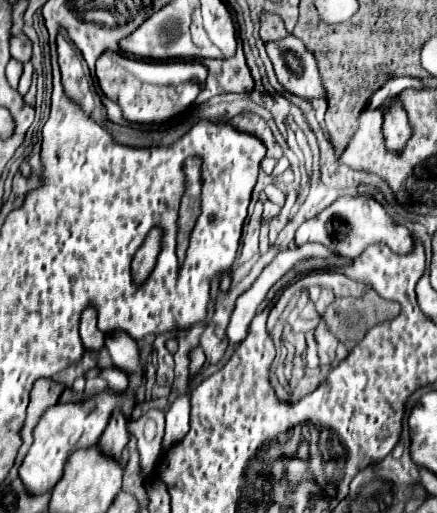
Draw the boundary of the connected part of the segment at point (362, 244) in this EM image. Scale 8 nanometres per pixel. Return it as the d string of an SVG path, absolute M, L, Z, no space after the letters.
M340 198L336 200L328 210L320 212L316 218L304 222L298 230L296 230L296 244L304 244L304 242L324 242L324 246L332 246L332 250L340 250L340 254L344 254L344 258L356 258L364 248L368 248L370 244L382 242L386 246L390 246L392 252L396 254L408 254L412 252L412 236L410 232L396 224L384 210L384 206L380 202L376 202L374 198Z

